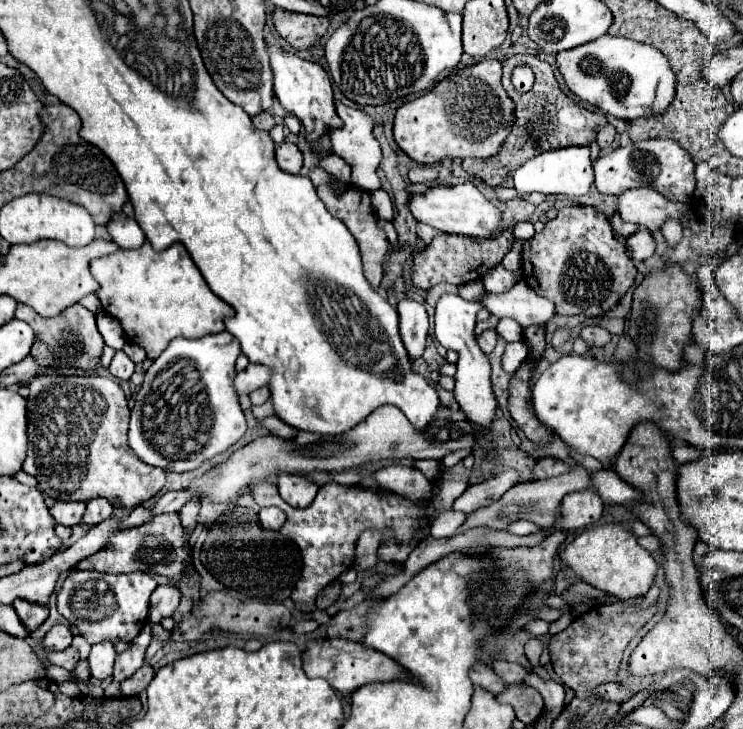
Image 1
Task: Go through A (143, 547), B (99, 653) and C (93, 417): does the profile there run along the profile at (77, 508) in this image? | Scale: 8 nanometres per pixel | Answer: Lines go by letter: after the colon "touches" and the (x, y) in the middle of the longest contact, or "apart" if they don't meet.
A: apart
B: apart
C: touches (71, 500)

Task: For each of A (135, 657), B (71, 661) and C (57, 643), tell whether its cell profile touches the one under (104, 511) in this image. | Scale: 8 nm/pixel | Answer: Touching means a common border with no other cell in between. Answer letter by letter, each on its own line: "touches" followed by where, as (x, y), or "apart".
A: apart
B: apart
C: apart

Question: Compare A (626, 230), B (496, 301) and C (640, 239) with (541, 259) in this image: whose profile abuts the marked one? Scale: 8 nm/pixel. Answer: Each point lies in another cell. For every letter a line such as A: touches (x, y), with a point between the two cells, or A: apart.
A: touches (614, 230)
B: touches (538, 294)
C: touches (627, 251)

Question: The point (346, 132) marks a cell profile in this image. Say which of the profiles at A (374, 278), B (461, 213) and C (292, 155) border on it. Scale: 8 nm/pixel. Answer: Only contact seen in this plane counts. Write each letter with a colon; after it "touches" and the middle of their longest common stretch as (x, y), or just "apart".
A: touches (360, 189)
B: apart
C: apart

